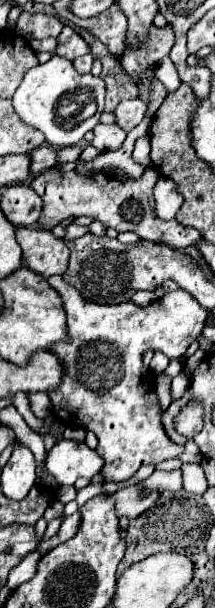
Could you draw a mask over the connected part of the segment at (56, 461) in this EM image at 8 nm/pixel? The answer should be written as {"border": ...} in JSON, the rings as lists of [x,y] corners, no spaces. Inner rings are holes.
{"border":[[[58,440],[48,452],[46,468],[60,486],[72,486],[78,478],[92,478],[102,470],[104,462],[86,444],[74,440]]]}

